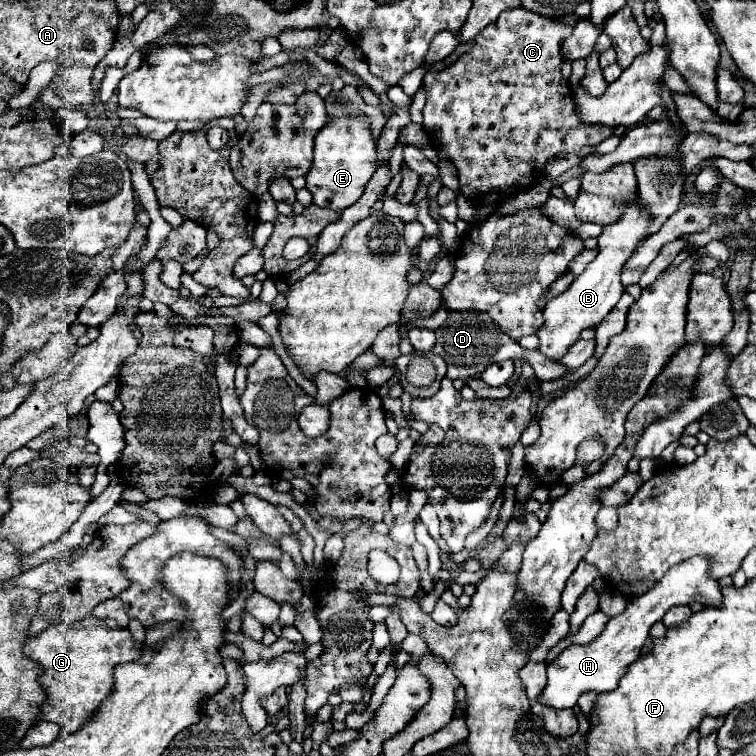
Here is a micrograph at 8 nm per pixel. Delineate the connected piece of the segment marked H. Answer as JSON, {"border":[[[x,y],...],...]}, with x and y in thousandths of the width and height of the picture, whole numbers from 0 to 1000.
{"border":[[[919,735],[914,741],[890,749],[858,783],[832,794],[829,807],[824,812],[806,817],[800,833],[784,849],[750,854],[731,876],[724,878],[726,902],[710,926],[734,939],[745,939],[745,937],[758,937],[766,921],[779,913],[787,913],[790,918],[813,913],[829,884],[848,868],[848,857],[858,841],[858,831],[866,823],[872,823],[888,802],[914,799],[914,796],[927,796],[933,802],[954,799],[956,786],[954,778],[948,778],[948,770],[938,765],[938,749],[940,743],[930,735]]]}

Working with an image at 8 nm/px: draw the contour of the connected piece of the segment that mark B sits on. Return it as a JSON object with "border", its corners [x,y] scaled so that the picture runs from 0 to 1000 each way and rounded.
{"border":[[[829,270],[821,275],[824,286],[806,299],[798,299],[798,307],[792,312],[792,336],[790,341],[776,352],[776,357],[758,370],[758,376],[724,399],[718,418],[718,434],[713,434],[713,466],[724,471],[731,479],[739,479],[755,455],[766,450],[769,437],[784,434],[790,426],[795,426],[808,407],[819,399],[819,392],[827,386],[827,378],[821,376],[821,352],[829,347],[829,341],[837,336],[837,331],[845,325],[845,320],[853,317],[853,307],[858,302],[858,283],[845,270]]]}

